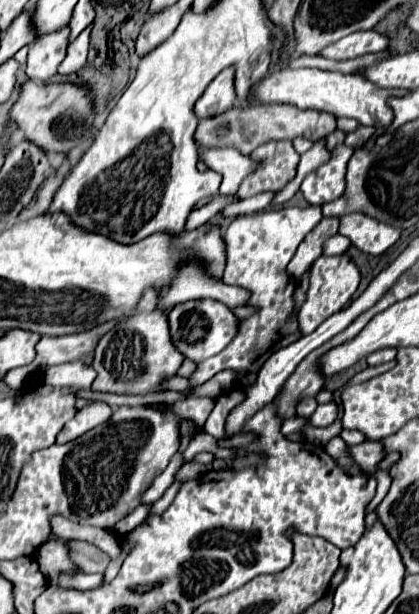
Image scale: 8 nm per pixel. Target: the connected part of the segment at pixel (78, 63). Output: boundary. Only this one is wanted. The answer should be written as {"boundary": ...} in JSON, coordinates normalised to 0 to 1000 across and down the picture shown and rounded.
{"boundary":[[[208,44],[165,77],[160,77],[160,93],[141,106],[141,119],[184,119],[189,112],[203,109],[208,103],[208,80],[212,80],[212,50]]]}

